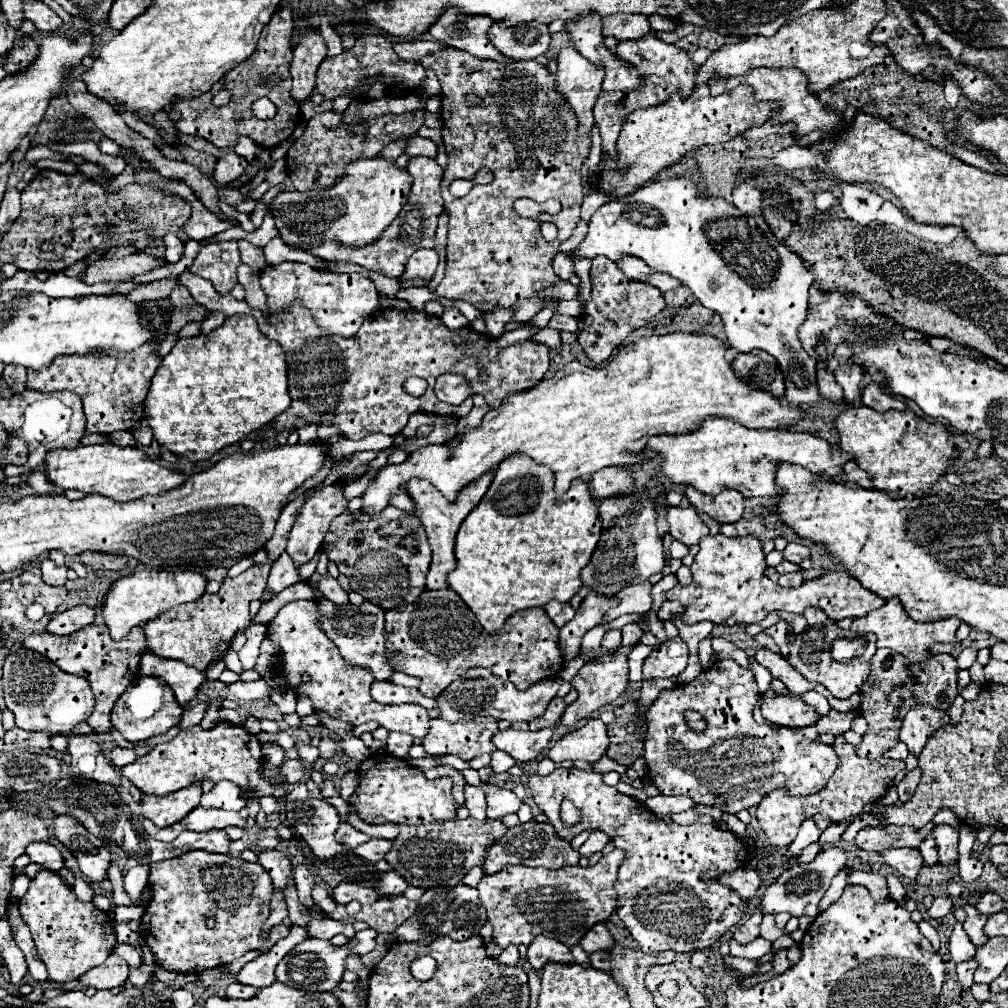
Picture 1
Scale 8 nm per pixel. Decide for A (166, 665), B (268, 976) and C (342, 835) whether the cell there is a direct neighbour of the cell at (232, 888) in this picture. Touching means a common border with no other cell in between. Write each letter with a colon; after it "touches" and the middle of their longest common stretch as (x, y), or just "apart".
A: apart
B: touches (270, 948)
C: apart

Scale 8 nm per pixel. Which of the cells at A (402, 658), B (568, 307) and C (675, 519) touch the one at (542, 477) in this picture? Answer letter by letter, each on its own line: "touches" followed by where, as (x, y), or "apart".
A: touches (473, 613)
B: apart
C: apart

